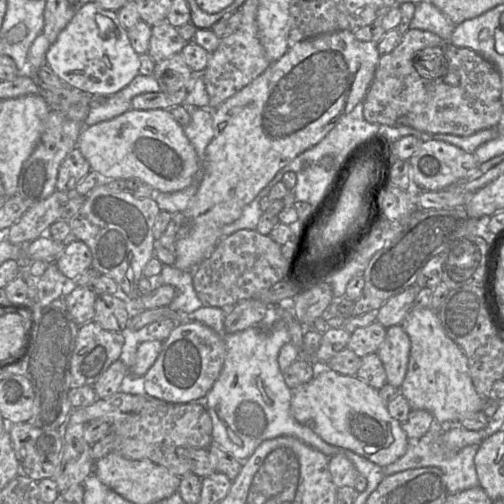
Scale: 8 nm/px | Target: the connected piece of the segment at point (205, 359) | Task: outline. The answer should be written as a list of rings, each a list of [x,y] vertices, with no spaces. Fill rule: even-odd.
[[[201,323],[176,325],[167,340],[163,342],[162,350],[155,363],[143,376],[147,395],[168,403],[202,402],[220,375],[226,357],[224,340],[211,328]]]

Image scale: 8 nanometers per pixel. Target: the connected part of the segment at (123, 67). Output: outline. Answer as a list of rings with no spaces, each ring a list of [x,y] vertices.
[[[95,2],[86,3],[61,31],[46,53],[46,63],[63,81],[94,97],[109,97],[124,89],[139,74],[139,55],[131,46],[127,30],[116,11],[101,8]]]

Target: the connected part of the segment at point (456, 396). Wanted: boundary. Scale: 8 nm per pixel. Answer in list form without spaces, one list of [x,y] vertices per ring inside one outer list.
[[[414,307],[409,311],[401,323],[409,336],[411,348],[407,372],[400,387],[400,393],[408,401],[411,410],[426,410],[439,426],[458,425],[464,415],[483,411],[489,398],[481,397],[473,385],[468,360],[461,348],[445,333],[438,314],[431,308]]]

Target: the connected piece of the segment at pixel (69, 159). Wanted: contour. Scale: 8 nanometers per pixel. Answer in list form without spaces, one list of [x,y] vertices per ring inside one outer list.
[[[75,147],[63,160],[59,167],[56,190],[73,194],[76,186],[91,171],[90,164]]]

